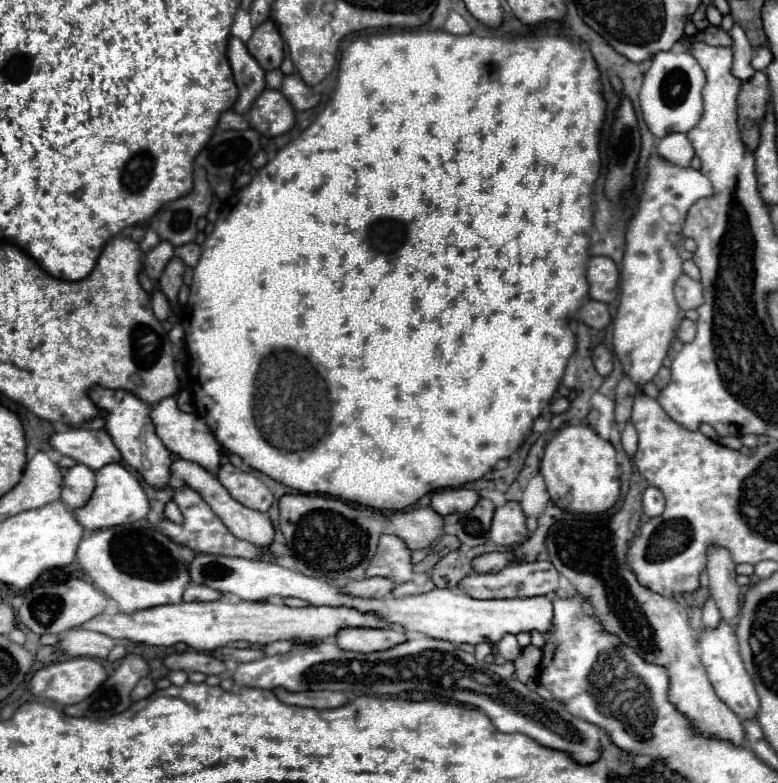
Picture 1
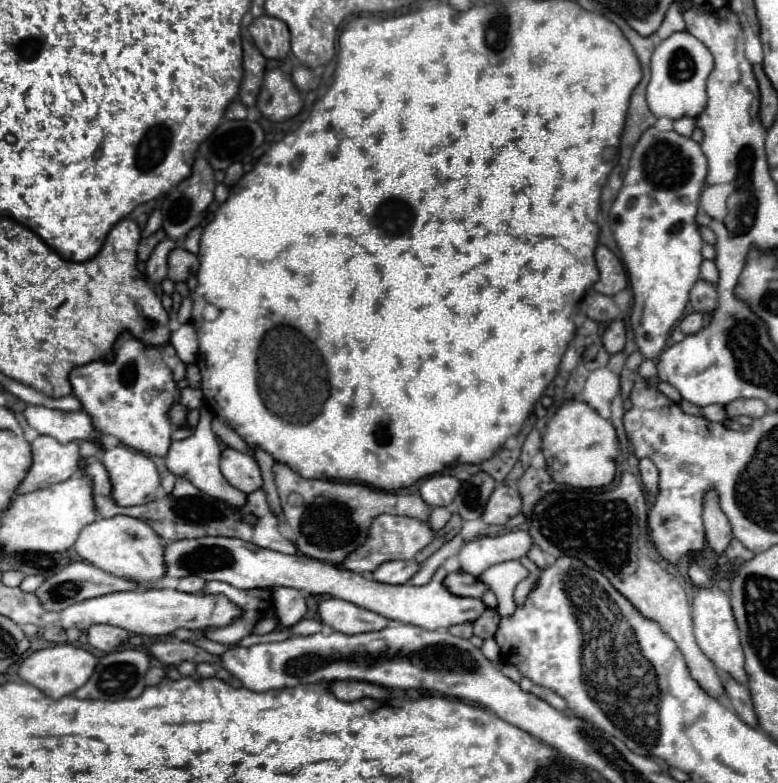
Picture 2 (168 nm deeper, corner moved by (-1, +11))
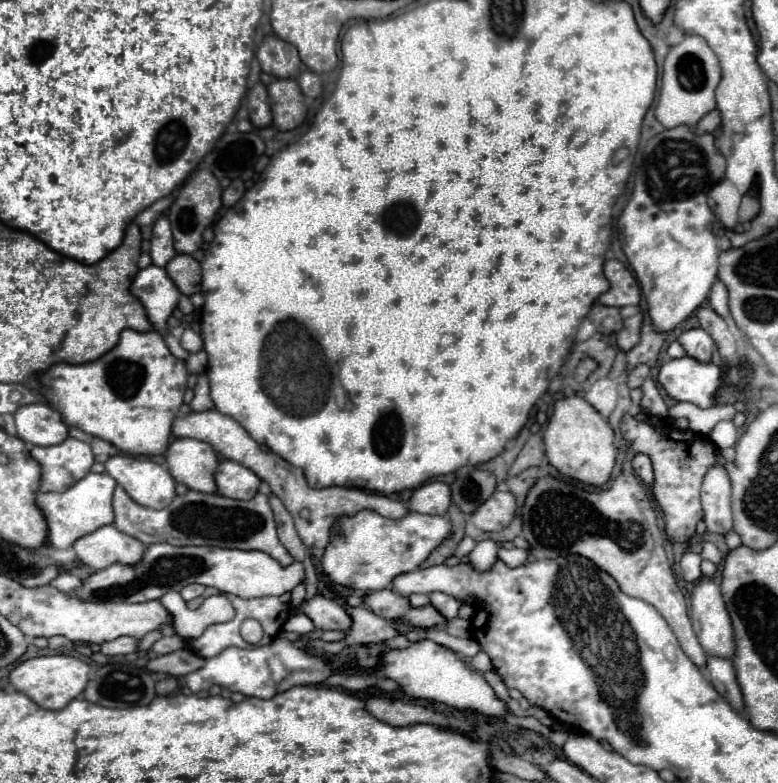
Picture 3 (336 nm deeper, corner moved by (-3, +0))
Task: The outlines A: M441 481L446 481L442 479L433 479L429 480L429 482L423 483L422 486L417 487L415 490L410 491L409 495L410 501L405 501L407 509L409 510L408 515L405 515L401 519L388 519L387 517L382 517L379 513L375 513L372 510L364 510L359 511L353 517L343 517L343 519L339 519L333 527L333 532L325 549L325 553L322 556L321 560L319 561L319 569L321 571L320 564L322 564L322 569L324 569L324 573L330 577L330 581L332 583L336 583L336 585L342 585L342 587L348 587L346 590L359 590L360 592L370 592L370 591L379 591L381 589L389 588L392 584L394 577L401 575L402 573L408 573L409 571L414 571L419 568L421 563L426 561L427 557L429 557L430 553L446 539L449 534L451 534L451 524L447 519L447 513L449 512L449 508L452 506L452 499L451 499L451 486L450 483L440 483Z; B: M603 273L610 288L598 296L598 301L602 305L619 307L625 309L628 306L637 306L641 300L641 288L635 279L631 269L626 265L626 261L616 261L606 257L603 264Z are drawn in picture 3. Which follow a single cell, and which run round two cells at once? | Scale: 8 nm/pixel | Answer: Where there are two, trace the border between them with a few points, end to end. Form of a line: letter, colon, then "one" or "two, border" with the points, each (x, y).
A: two, border (409, 511), (439, 514), (445, 517)
B: one

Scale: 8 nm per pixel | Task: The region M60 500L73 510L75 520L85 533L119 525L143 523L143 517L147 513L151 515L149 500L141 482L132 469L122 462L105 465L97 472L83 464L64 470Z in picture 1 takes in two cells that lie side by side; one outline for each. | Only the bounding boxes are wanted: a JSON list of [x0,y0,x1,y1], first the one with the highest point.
[[73,462,151,533],[60,464,95,510]]

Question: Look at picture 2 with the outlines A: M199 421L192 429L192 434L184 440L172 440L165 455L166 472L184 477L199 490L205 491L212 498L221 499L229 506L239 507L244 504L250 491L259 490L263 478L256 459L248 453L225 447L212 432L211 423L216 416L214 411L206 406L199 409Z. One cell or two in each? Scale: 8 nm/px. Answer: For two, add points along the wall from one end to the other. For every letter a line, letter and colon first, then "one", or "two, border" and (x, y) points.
A: two, border (222, 447), (219, 460), (221, 474), (231, 485), (246, 495)

